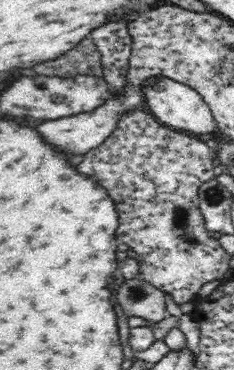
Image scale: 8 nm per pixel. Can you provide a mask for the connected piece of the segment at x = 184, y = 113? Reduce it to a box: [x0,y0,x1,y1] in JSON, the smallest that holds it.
[143,76,218,134]

